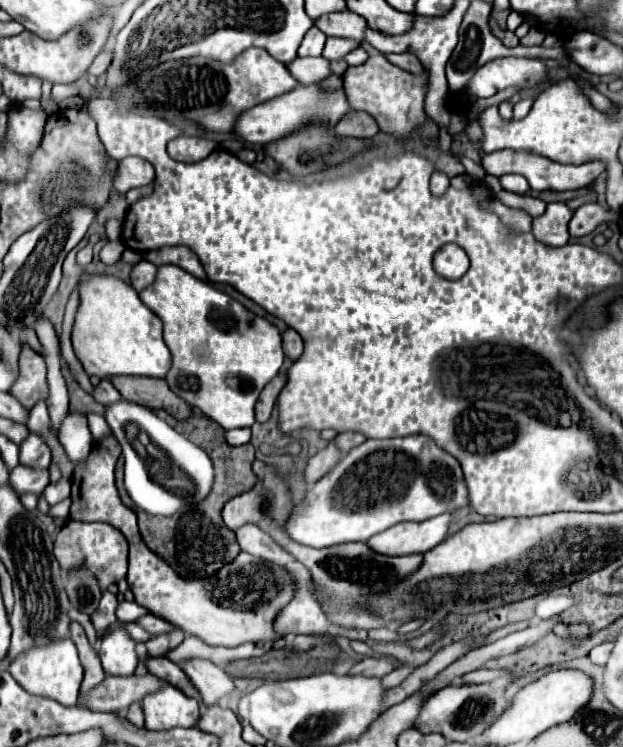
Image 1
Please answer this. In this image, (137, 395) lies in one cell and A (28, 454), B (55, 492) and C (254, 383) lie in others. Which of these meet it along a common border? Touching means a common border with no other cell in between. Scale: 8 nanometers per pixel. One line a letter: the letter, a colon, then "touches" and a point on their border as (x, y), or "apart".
A: apart
B: apart
C: touches (176, 393)

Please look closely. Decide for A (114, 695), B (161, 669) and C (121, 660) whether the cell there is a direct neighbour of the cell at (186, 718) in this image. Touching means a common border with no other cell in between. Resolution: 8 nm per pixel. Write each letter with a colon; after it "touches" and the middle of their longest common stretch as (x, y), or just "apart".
A: touches (153, 691)
B: touches (179, 689)
C: apart

